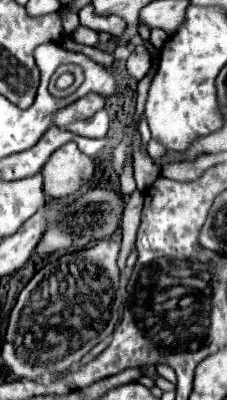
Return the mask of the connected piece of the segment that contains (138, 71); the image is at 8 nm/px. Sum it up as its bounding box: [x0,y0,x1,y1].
[126,45,152,81]

